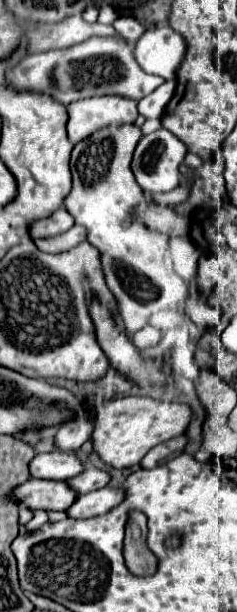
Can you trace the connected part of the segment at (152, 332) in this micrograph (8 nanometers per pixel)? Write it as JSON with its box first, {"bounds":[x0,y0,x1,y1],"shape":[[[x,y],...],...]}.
{"bounds":[132,326,162,348],"shape":[[[144,326],[142,330],[138,330],[134,336],[132,336],[132,342],[138,346],[138,348],[152,348],[156,346],[158,342],[162,340],[162,332],[154,326]]]}

